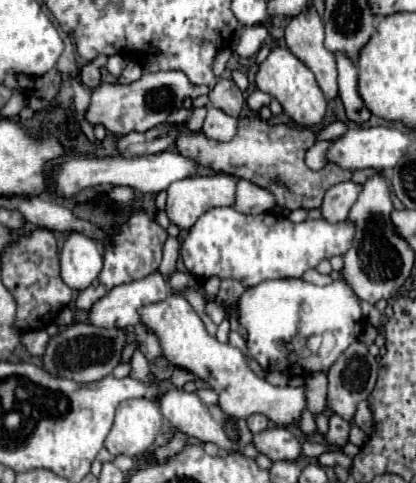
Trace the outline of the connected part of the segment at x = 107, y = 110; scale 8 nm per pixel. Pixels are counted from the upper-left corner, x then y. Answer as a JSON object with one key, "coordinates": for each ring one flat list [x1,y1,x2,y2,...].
{"coordinates":[[146,72,140,80,120,86,120,84,102,84,92,92,90,106,86,110,86,122,96,128,102,124,114,136,126,136,130,132,146,132,162,122,166,122,168,114,182,108,182,100,186,96,196,98,206,94,206,86,192,86,188,78,180,72]]}

